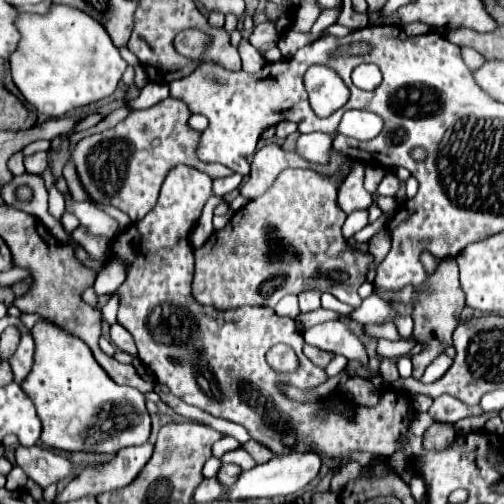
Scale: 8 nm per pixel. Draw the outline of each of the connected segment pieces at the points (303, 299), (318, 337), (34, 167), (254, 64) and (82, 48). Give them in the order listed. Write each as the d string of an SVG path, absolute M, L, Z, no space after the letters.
M315 290L301 292L299 294L299 308L301 308L301 312L311 312L311 310L321 308L319 298L321 298L321 292L315 292Z
M343 320L311 326L309 330L303 332L303 338L305 338L307 344L311 344L311 346L315 346L319 350L333 352L333 354L343 354L347 360L357 360L364 367L368 364L365 346L349 330L349 326Z
M35 152L33 156L25 156L25 170L31 174L41 174L47 168L47 154Z
M241 40L241 44L239 44L239 54L241 54L241 60L243 60L243 70L245 72L251 72L251 74L255 74L255 72L259 72L267 62L261 58L261 54L249 44L249 40Z
M53 4L49 14L17 14L17 30L21 42L9 56L13 82L25 100L49 118L111 96L127 68L103 26L73 6Z

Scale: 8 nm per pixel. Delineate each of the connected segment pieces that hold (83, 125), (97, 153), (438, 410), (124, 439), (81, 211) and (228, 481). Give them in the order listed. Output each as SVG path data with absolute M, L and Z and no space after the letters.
M89 114L89 116L85 116L85 118L81 118L77 124L75 124L75 128L73 128L73 132L83 132L83 130L89 130L89 128L93 128L93 126L97 126L101 120L103 120L105 116L103 114Z
M165 98L147 110L133 110L123 122L109 130L87 136L73 146L71 162L79 182L95 204L115 206L133 222L141 220L157 202L167 172L179 164L187 164L205 172L213 180L233 174L221 164L201 162L195 154L201 132L189 126L191 112L181 100Z
M439 396L433 400L431 408L429 408L429 414L435 422L441 422L441 424L455 424L457 420L461 418L467 418L469 412L473 406L465 406L461 400L453 398L453 396Z
M39 320L33 328L35 338L35 354L33 354L33 368L29 376L23 380L23 390L35 402L39 420L43 424L41 442L49 448L63 450L63 452L99 452L99 454L117 454L125 446L145 444L151 434L151 418L145 408L145 396L131 388L115 384L105 370L93 358L93 352L81 342L77 336L61 330L61 326Z
M67 196L67 208L79 218L79 222L83 226L87 226L87 230L91 234L97 236L105 236L105 238L113 238L119 234L119 224L115 218L111 218L109 214L105 214L101 208L89 204L89 202L75 202Z
M223 464L217 474L217 480L225 488L229 488L229 486L233 486L233 482L237 482L237 474L241 474L241 468L237 464Z

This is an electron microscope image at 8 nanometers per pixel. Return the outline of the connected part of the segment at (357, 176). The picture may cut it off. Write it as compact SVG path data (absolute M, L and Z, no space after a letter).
M355 162L353 172L345 178L345 182L339 188L337 206L345 214L351 214L353 210L369 208L372 204L372 195L363 188L363 174L365 174L365 164Z

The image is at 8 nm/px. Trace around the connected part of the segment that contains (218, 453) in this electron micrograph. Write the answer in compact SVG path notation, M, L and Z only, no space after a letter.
M221 438L215 446L213 446L213 456L215 458L221 458L225 452L231 452L231 450L237 450L241 444L235 440L235 438Z

